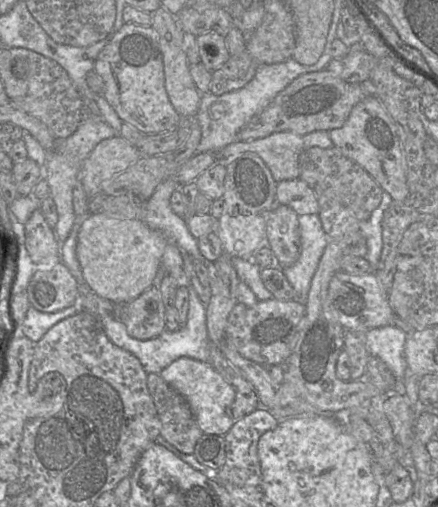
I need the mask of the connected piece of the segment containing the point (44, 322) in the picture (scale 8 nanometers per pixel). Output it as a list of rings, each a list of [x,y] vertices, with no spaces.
[[[77,302],[71,307],[67,307],[54,313],[41,312],[30,307],[22,322],[21,331],[24,336],[33,342],[37,342],[59,321],[72,315],[76,315],[80,311],[81,310],[77,305]]]

